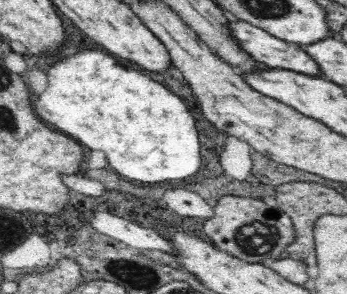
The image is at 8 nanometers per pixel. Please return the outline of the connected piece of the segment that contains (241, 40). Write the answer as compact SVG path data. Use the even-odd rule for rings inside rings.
M231 21L228 25L240 49L256 62L261 62L271 69L292 70L325 78L324 74L320 74L317 63L301 45L282 41L245 21Z

